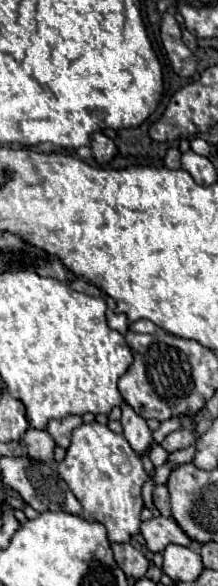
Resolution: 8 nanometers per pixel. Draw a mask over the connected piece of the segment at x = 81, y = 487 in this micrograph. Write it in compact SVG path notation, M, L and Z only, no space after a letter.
M98 422L82 424L72 432L72 444L66 458L58 464L58 474L82 504L82 516L102 520L110 542L130 542L140 532L142 486L150 478L142 466L140 456L130 448L122 434L114 434L108 426Z

